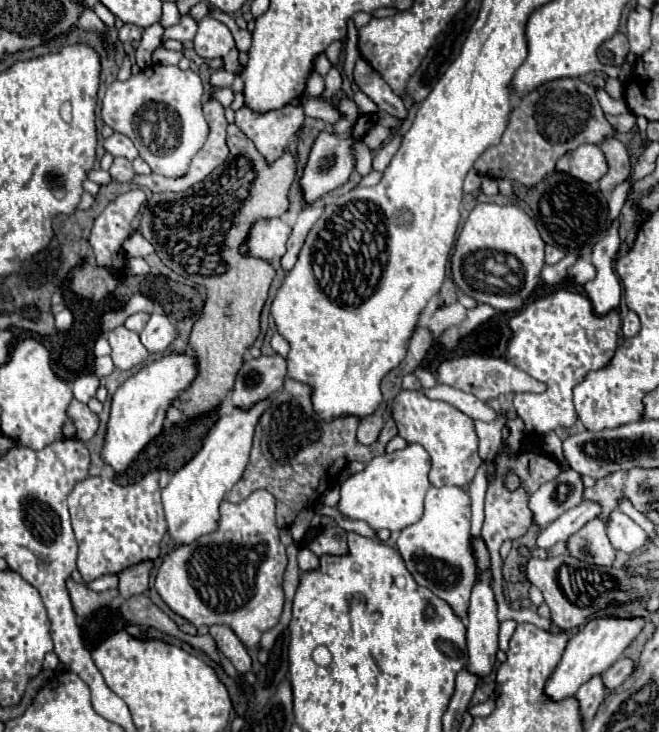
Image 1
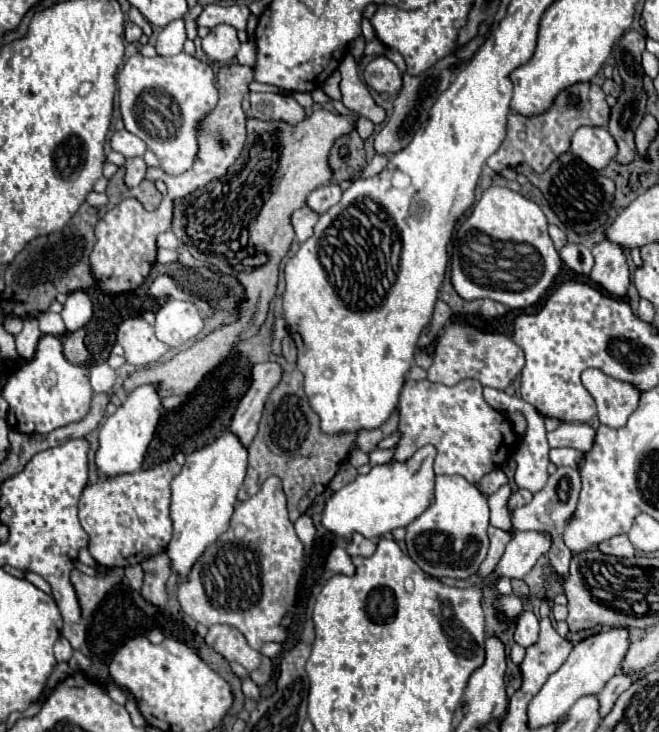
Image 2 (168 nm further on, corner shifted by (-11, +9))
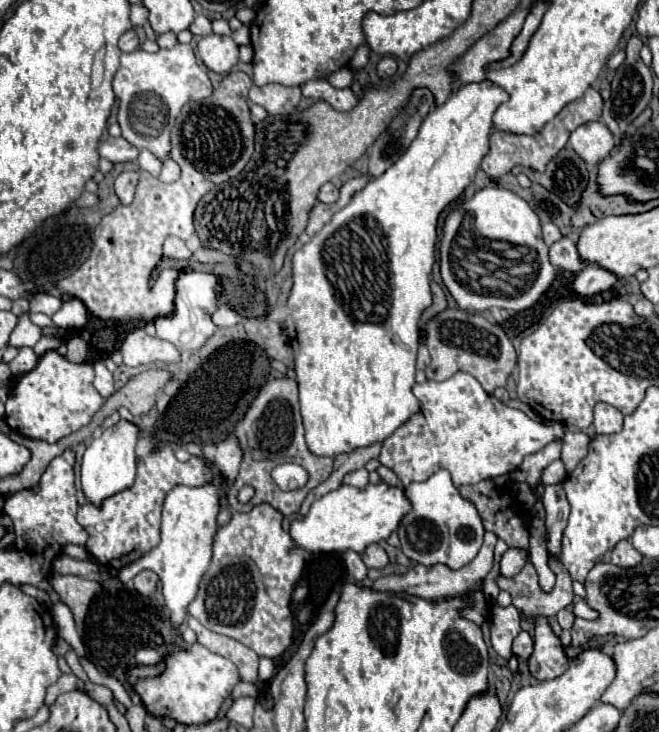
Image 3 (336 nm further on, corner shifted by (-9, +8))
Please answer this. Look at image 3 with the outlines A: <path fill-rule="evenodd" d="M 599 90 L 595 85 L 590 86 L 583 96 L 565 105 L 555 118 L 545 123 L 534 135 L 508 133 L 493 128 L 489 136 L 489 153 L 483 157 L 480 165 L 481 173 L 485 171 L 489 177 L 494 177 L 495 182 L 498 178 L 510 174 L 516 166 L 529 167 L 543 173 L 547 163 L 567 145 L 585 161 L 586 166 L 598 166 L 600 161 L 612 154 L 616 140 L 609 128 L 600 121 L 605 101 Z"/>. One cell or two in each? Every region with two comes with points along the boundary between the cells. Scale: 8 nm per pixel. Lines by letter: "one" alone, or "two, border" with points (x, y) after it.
A: two, border (599, 121), (590, 120), (577, 126), (569, 134), (567, 144)

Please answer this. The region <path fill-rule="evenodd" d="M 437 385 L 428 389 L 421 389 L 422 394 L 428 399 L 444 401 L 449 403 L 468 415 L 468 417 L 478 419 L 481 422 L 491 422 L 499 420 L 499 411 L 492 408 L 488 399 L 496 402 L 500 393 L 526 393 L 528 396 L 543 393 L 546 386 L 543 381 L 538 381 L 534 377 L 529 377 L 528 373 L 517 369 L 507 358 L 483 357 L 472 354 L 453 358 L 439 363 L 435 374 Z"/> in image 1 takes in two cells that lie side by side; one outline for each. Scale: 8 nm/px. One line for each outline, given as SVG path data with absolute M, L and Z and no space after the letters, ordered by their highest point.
M472 354L453 358L451 360L439 363L437 373L435 374L437 384L450 385L466 393L474 395L482 402L492 399L496 402L500 393L526 393L528 396L543 393L546 386L543 381L538 381L534 377L529 377L528 373L517 369L507 358L483 357Z
M437 384L435 387L421 389L422 394L428 399L435 401L444 401L449 403L468 415L468 417L478 419L481 422L491 422L499 420L499 411L492 408L487 402L482 402L474 395L466 393L460 389L451 387L450 385Z

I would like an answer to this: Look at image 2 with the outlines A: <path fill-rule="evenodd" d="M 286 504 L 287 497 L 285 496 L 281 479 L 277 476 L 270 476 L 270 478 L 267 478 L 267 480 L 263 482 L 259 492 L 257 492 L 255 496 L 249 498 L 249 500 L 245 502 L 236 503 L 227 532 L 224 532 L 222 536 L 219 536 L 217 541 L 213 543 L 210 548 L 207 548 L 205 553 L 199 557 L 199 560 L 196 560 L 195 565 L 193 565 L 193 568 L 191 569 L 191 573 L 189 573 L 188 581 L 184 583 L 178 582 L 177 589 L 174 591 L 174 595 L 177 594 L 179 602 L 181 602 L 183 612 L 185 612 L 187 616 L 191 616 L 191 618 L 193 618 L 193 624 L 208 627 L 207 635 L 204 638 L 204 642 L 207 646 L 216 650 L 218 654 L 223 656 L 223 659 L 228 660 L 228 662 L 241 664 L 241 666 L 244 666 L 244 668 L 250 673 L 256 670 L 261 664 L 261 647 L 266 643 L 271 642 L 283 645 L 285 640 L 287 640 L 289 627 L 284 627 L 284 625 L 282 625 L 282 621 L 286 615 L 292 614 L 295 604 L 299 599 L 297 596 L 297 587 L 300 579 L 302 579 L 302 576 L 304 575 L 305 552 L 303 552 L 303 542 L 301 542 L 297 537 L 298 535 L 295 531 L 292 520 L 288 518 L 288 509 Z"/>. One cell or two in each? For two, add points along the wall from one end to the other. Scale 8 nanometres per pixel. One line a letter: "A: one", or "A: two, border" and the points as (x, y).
A: two, border (208, 627), (218, 623), (232, 625), (252, 647), (259, 651)

